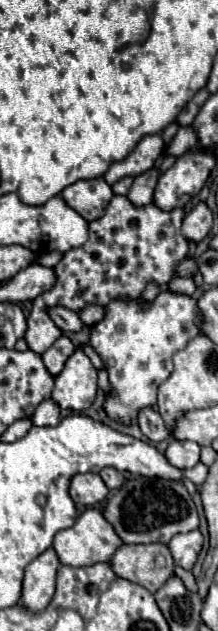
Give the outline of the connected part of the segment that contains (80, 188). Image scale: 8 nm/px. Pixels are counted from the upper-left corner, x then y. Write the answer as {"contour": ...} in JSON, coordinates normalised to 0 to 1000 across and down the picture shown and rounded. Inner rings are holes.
{"contour":[[[404,284],[404,287],[349,287],[339,293],[312,293],[284,303],[284,315],[358,334],[394,350],[431,350],[477,341],[505,315],[514,300],[477,284]]]}

